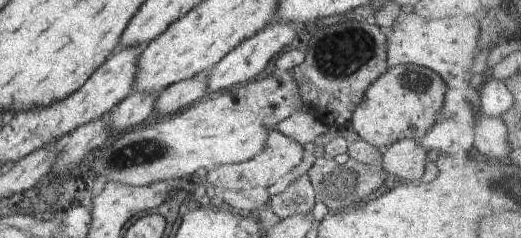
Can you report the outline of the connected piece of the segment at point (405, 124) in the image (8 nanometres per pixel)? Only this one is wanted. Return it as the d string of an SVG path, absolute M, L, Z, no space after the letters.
M400 64L387 68L366 89L360 103L351 113L350 125L361 140L374 147L388 147L401 139L418 139L426 135L426 129L435 123L435 115L443 104L445 91L448 89L443 79L431 69L414 64Z

